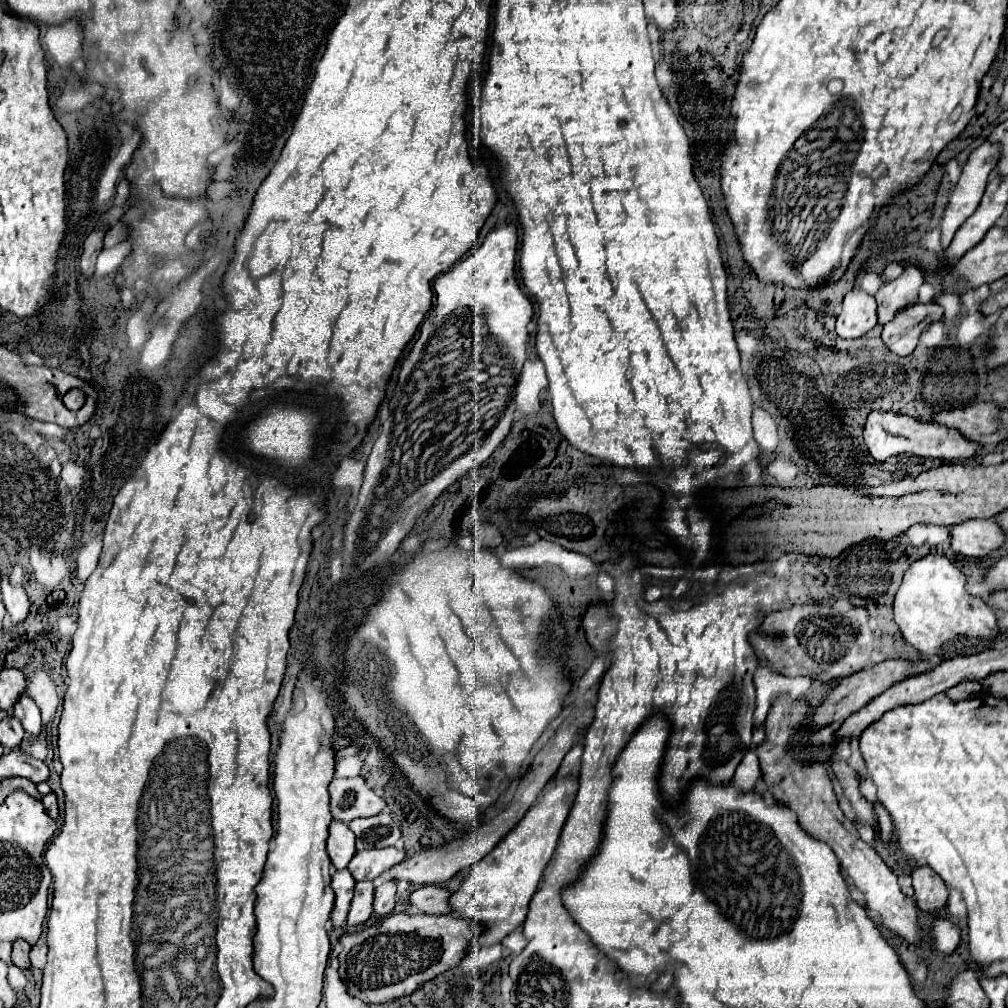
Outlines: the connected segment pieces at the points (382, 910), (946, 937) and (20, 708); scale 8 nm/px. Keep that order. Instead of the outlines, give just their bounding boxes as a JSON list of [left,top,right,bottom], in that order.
[[373,880,397,916],[933,920,959,954],[13,694,41,736]]

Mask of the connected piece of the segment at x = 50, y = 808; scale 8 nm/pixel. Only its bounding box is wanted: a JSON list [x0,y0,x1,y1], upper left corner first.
[41,792,59,818]

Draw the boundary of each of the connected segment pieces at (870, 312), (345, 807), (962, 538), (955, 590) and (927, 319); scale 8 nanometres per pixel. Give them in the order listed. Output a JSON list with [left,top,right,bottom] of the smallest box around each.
[[837,288,877,338],[329,776,385,822],[949,520,1003,556],[893,554,999,656],[883,304,941,352]]

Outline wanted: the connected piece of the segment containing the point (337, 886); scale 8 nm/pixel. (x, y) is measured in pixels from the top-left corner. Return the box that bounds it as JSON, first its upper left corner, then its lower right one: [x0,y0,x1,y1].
[331,870,355,928]

